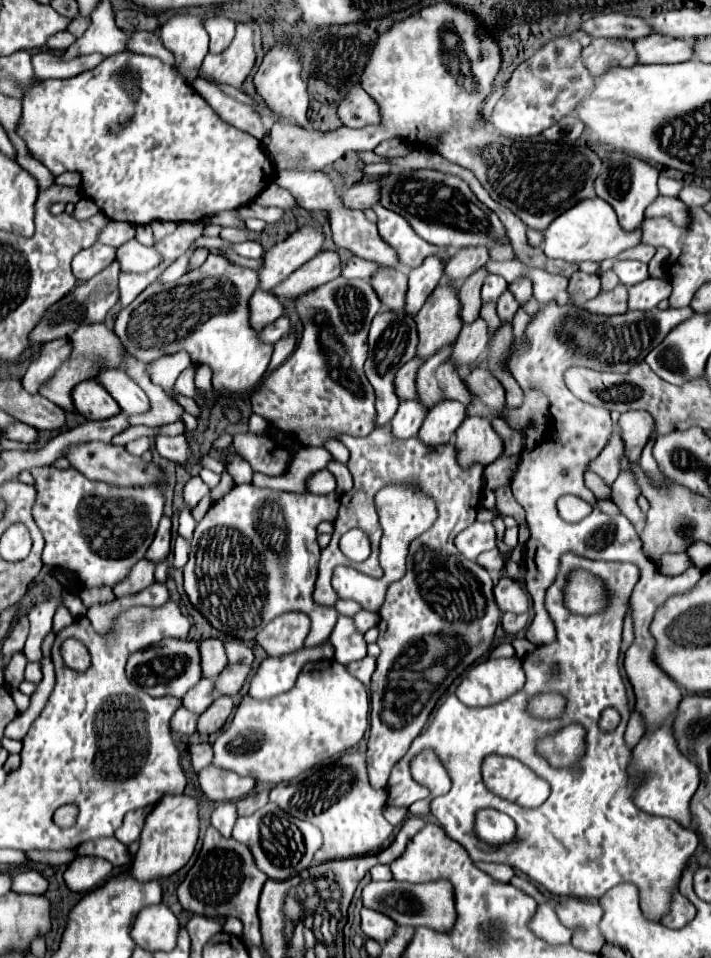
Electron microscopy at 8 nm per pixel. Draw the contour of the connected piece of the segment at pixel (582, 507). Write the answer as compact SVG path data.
M563 495L563 497L559 497L557 509L559 509L559 515L565 521L571 521L571 523L581 521L583 517L587 517L593 511L593 507L587 501L583 501L583 499L575 497L575 495Z

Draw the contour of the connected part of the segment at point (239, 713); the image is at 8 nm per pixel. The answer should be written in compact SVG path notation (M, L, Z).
M335 659L309 661L303 665L297 683L291 691L277 695L267 701L255 701L249 695L239 703L233 721L219 733L213 743L213 765L221 769L235 771L239 775L249 775L259 783L290 782L301 774L329 761L327 757L341 753L355 743L359 743L369 727L369 693L367 687L349 675L345 665Z

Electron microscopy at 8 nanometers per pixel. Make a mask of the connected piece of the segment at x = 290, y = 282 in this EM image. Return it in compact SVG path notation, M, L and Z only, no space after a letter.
M321 251L315 255L315 259L309 259L299 271L289 275L279 287L275 287L275 295L291 299L301 295L303 291L311 291L313 287L319 287L327 283L329 279L335 279L341 275L341 255L339 251Z

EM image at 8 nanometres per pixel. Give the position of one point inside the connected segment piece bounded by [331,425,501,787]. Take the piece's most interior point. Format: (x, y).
(441, 594)

